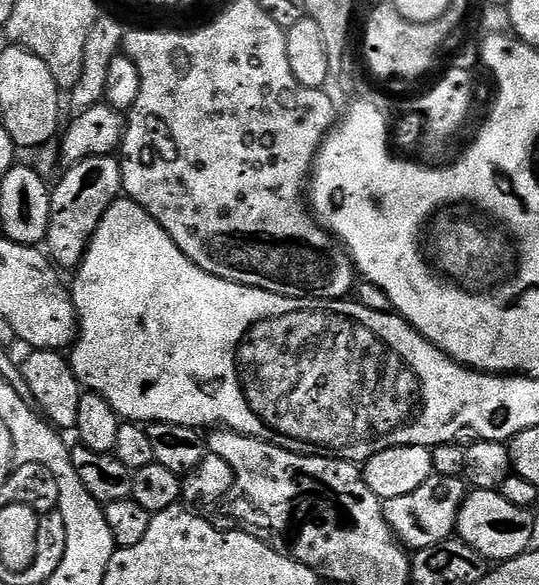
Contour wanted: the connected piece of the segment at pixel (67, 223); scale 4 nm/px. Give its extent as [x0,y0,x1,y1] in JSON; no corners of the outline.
[45,155,123,268]

